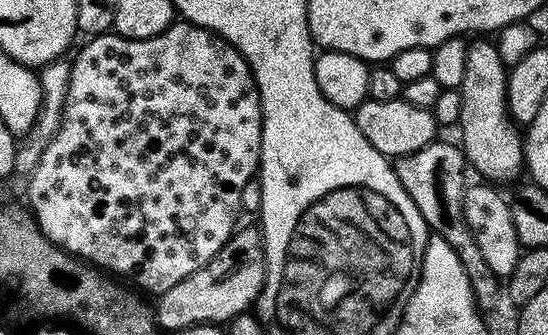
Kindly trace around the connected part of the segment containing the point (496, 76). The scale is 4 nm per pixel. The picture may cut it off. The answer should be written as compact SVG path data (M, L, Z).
M477 38L467 50L467 66L463 70L461 94L460 147L465 153L468 167L478 172L478 177L489 182L513 180L525 168L523 132L509 115L507 106L507 66L499 58L496 43L489 38Z

